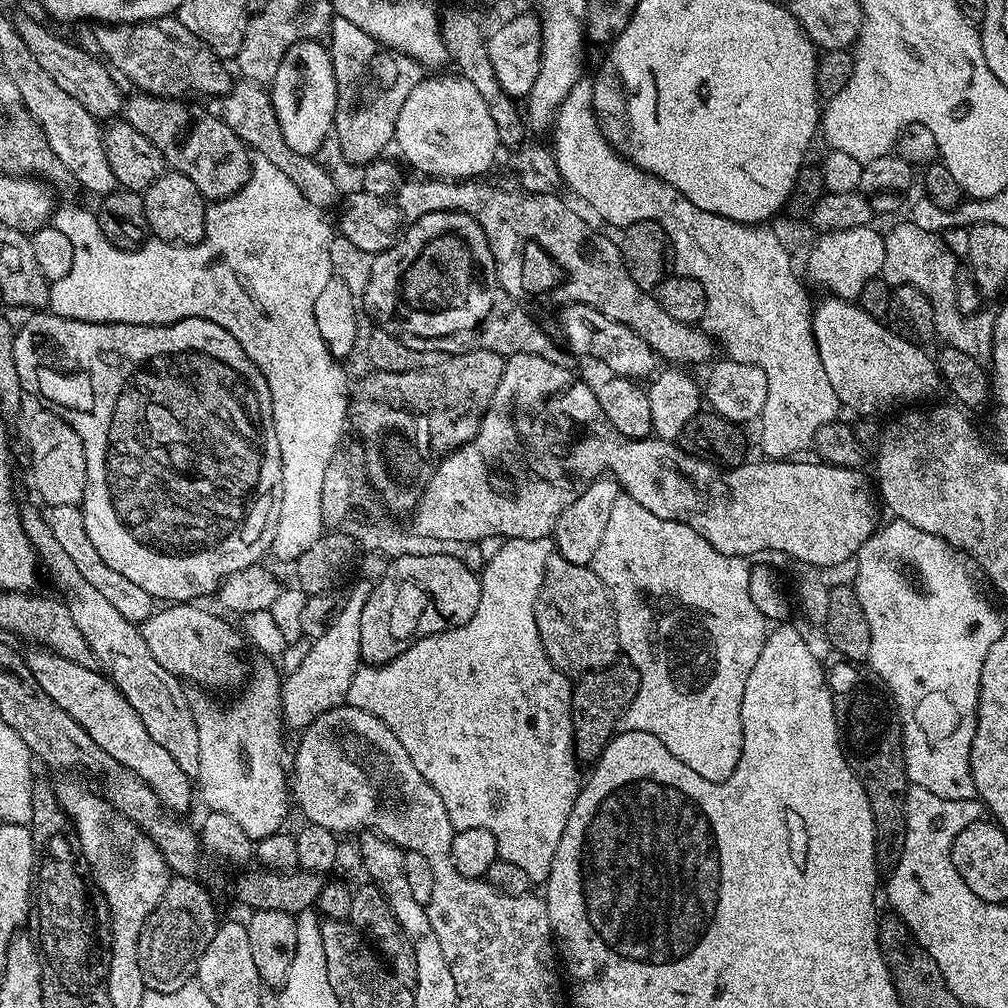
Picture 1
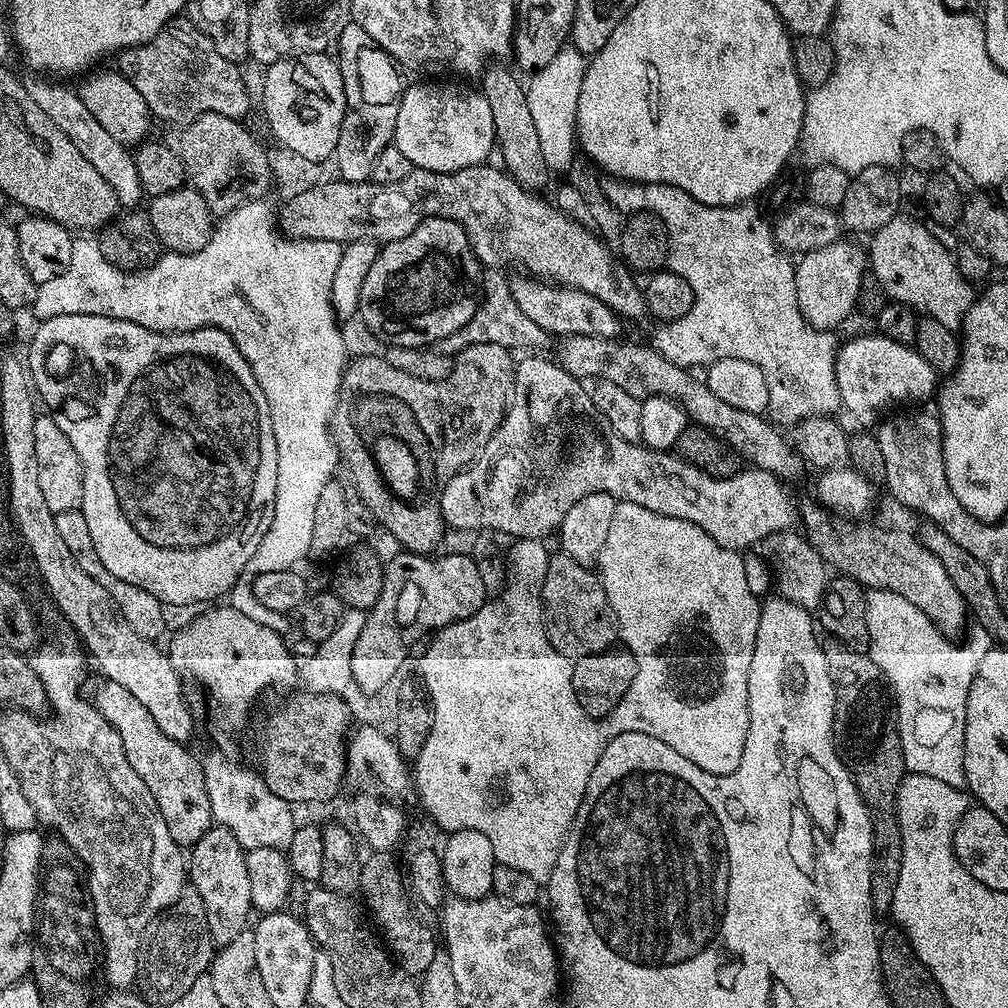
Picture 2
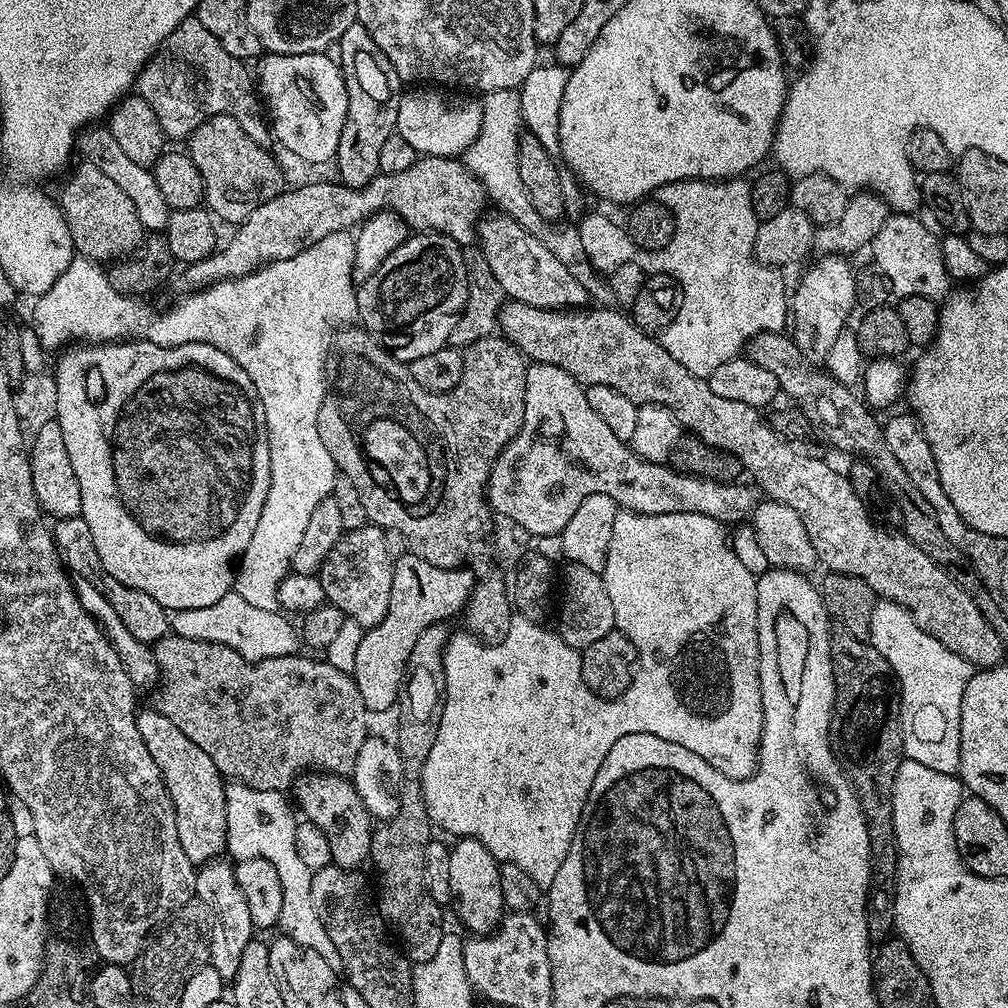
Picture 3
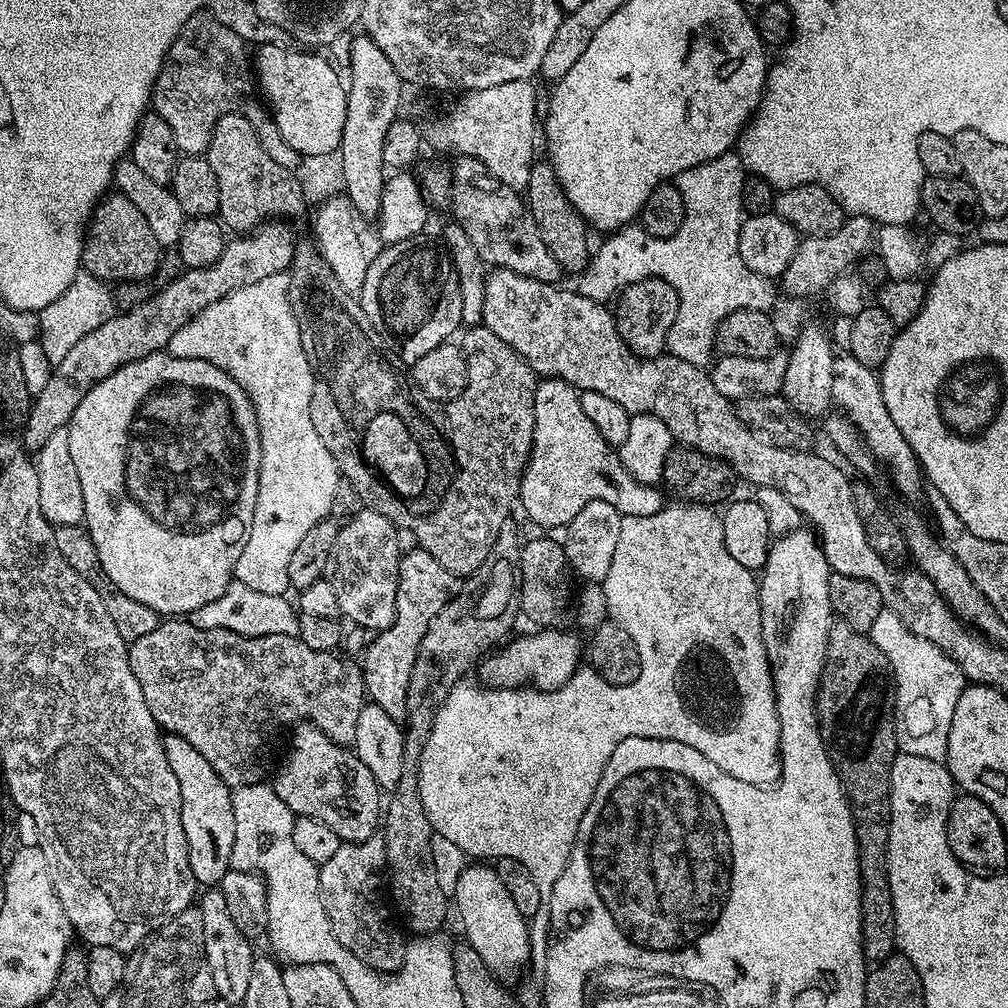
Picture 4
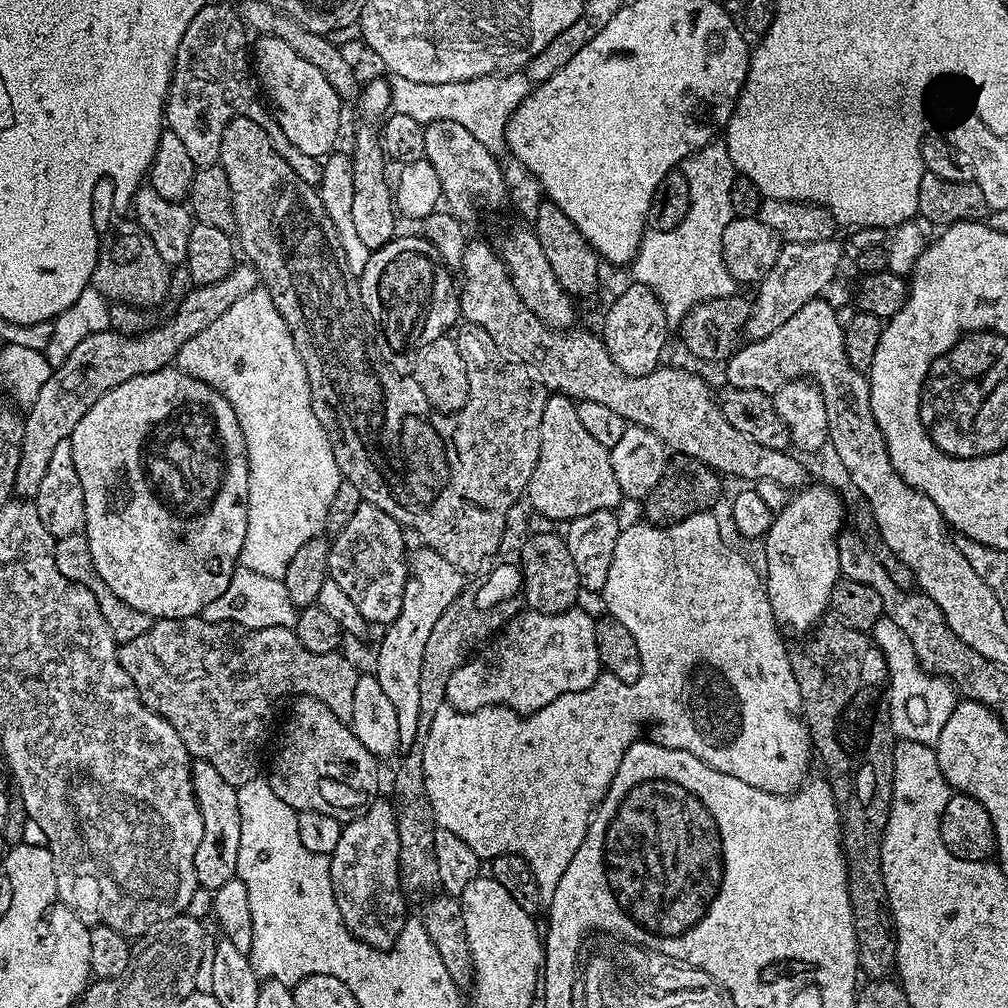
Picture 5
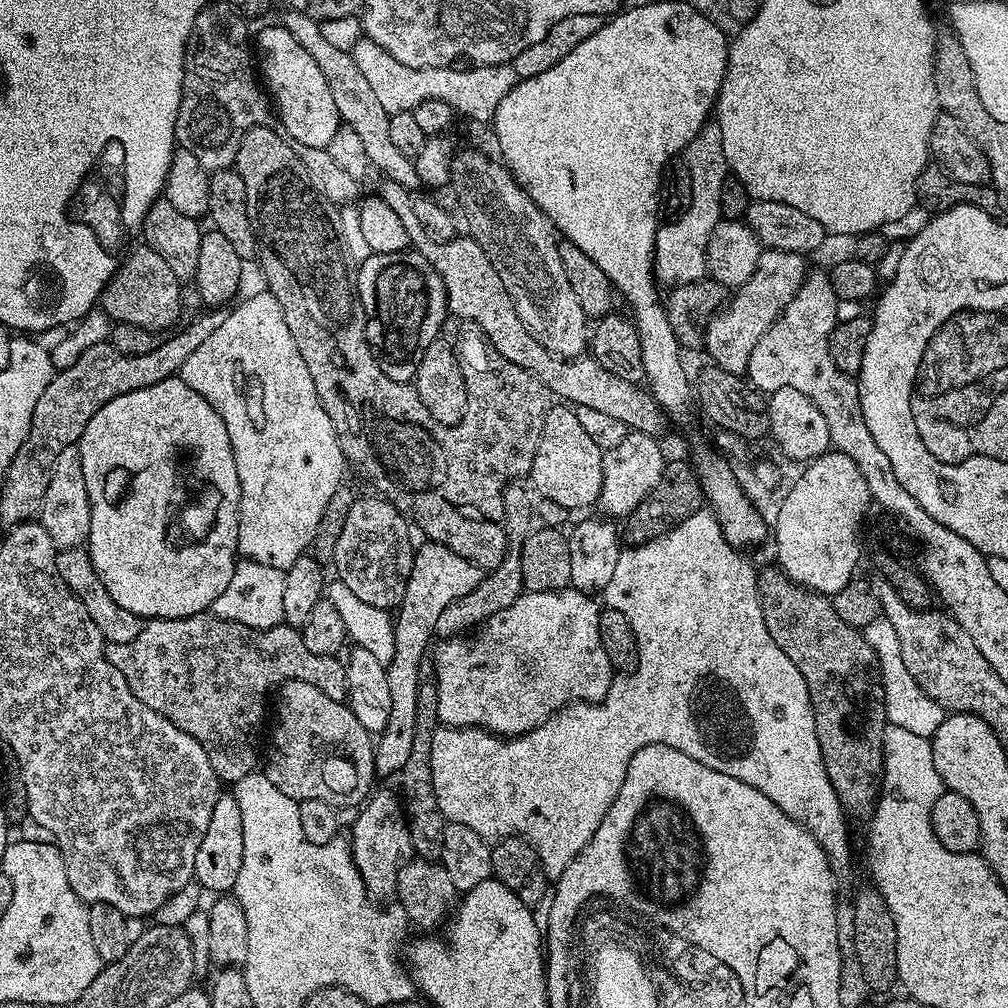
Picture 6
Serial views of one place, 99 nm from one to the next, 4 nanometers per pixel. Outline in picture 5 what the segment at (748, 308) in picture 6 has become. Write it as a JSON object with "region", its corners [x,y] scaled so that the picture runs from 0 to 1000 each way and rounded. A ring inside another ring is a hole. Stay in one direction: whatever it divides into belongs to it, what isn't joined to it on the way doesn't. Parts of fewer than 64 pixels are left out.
{"region":[[[832,237],[819,240],[800,240],[799,242],[779,241],[775,245],[770,262],[760,272],[749,287],[750,294],[746,298],[746,311],[742,316],[740,333],[743,338],[760,335],[760,331],[768,331],[776,319],[788,315],[800,300],[811,297],[821,286],[821,281],[829,274],[833,266],[833,257],[837,250],[833,247]]]}

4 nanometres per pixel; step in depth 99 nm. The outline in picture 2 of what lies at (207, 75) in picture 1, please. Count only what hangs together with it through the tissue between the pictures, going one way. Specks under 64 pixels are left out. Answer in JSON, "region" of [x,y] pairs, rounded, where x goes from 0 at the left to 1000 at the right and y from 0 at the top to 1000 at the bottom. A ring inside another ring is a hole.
{"region":[[[193,26],[162,28],[149,42],[118,53],[117,69],[145,97],[145,105],[156,120],[164,119],[170,125],[178,125],[194,119],[200,113],[211,111],[229,119],[241,120],[250,99],[242,84],[242,75],[235,63],[220,58],[212,50],[212,42],[204,38]]]}

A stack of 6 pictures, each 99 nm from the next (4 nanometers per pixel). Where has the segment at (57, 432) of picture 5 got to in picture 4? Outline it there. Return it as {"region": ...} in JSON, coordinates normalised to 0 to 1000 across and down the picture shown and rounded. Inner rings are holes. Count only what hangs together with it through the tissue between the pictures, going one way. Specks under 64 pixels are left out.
{"region":[[[278,216],[267,218],[245,232],[227,237],[216,260],[203,266],[180,269],[175,272],[180,274],[173,275],[154,294],[141,300],[141,304],[133,304],[133,308],[128,310],[112,312],[105,319],[101,319],[101,323],[97,323],[97,327],[89,327],[85,335],[69,343],[69,351],[54,362],[50,379],[46,379],[46,383],[35,390],[28,417],[22,423],[23,443],[32,450],[39,448],[54,432],[54,427],[66,425],[73,407],[77,407],[77,399],[81,399],[81,395],[98,377],[137,355],[164,348],[169,335],[173,335],[173,331],[177,331],[185,319],[204,308],[204,304],[216,300],[221,294],[232,292],[232,288],[240,284],[252,284],[252,280],[260,280],[260,276],[268,276],[268,272],[286,270],[296,249],[294,234],[286,222],[289,221]]]}

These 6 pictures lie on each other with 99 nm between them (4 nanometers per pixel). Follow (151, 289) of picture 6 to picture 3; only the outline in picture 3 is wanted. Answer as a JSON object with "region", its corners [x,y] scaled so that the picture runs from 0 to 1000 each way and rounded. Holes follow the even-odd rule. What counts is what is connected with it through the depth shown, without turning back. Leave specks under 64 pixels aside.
{"region":[[[79,161],[73,167],[66,172],[67,180],[61,185],[60,194],[58,193],[72,247],[86,258],[96,260],[114,260],[138,250],[145,237],[145,228],[141,220],[137,220],[137,208],[133,208],[133,200],[129,200],[125,191],[115,184],[113,177],[101,173],[97,165]]]}

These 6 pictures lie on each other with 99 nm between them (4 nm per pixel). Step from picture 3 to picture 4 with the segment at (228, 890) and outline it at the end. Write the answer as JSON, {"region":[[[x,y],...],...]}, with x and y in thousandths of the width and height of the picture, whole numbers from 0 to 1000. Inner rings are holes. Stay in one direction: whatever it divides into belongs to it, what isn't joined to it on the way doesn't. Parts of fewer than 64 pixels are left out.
{"region":[[[206,883],[197,890],[196,900],[200,907],[200,927],[202,928],[201,955],[212,970],[215,989],[223,992],[227,998],[241,997],[244,981],[248,975],[248,962],[252,951],[251,934],[245,933],[236,923],[232,911],[228,911],[228,903],[224,903],[224,891],[217,883]]]}

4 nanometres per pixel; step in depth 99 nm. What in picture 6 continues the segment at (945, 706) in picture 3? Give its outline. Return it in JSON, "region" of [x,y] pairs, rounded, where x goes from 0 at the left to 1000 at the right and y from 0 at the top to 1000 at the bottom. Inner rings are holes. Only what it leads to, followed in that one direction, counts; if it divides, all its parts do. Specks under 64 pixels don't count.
{"region":[[[873,610],[855,626],[859,637],[863,637],[863,645],[867,645],[869,656],[873,658],[873,679],[877,682],[877,708],[880,717],[923,732],[927,724],[935,720],[938,703],[919,689],[915,681],[907,677],[907,673],[903,673],[903,665],[899,665],[899,660],[895,658],[895,645],[891,642],[891,629],[887,629],[887,621],[883,621],[881,614]]]}

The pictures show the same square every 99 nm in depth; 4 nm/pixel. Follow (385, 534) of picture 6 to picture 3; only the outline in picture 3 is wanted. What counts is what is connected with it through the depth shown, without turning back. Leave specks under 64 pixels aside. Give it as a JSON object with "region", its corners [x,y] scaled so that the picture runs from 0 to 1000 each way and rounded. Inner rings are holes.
{"region":[[[365,519],[346,525],[324,551],[315,568],[322,596],[333,600],[344,614],[349,614],[364,625],[382,613],[387,599],[388,578],[392,557],[385,550],[382,525]]]}

